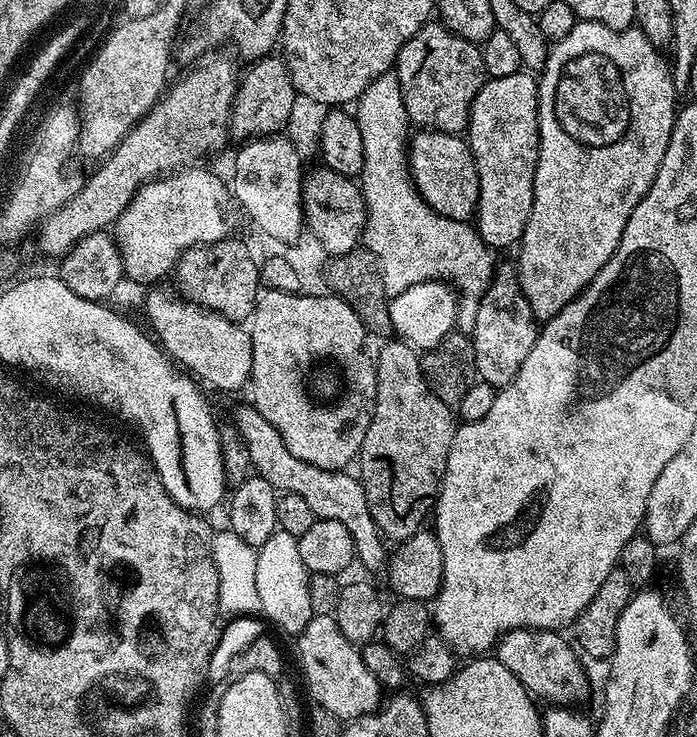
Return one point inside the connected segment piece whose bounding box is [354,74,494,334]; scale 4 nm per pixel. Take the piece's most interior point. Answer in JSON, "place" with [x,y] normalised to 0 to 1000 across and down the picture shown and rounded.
{"place":[593,331]}

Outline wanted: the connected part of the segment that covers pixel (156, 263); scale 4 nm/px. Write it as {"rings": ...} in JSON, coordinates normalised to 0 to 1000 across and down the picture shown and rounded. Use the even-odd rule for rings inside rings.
{"rings":[[[293,225],[257,229],[228,244],[207,250],[175,285],[164,305],[164,324],[187,381],[218,388],[245,370],[260,345],[286,331],[329,324],[333,299],[327,294],[330,255],[316,239]]]}

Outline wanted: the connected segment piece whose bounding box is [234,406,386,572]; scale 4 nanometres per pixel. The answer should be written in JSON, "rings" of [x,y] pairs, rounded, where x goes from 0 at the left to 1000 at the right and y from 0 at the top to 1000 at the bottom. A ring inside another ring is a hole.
{"rings":[[[352,551],[341,555],[336,579],[347,589],[353,611],[359,611],[360,634],[366,645],[382,649],[382,654],[395,659],[397,669],[420,668],[430,672],[445,685],[445,692],[451,692],[455,703],[491,708],[491,714],[502,719],[502,730],[508,730],[511,760],[519,769],[529,771],[534,776],[542,775],[544,771],[547,775],[552,769],[552,734],[548,731],[544,714],[531,697],[521,655],[506,642],[505,647],[504,639],[462,638],[456,632],[445,632],[445,627],[433,627],[433,621],[422,621],[422,616],[410,611],[405,589],[399,589],[399,583],[393,583],[393,578],[387,578],[387,573],[382,573],[382,567],[376,567],[376,562],[370,562],[364,552]]]}

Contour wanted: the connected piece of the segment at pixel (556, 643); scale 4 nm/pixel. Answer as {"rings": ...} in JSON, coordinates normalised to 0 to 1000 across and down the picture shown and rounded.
{"rings":[[[735,852],[712,870],[709,889],[720,898],[720,904],[726,904],[726,909],[739,915],[743,925],[749,925],[765,946],[776,951],[778,948],[786,950],[780,953],[792,958],[826,958],[834,954],[831,950],[844,939],[844,917],[838,913],[836,904],[832,902],[834,891],[828,881],[819,872],[815,875],[803,863],[808,862],[802,856],[785,852]]]}

